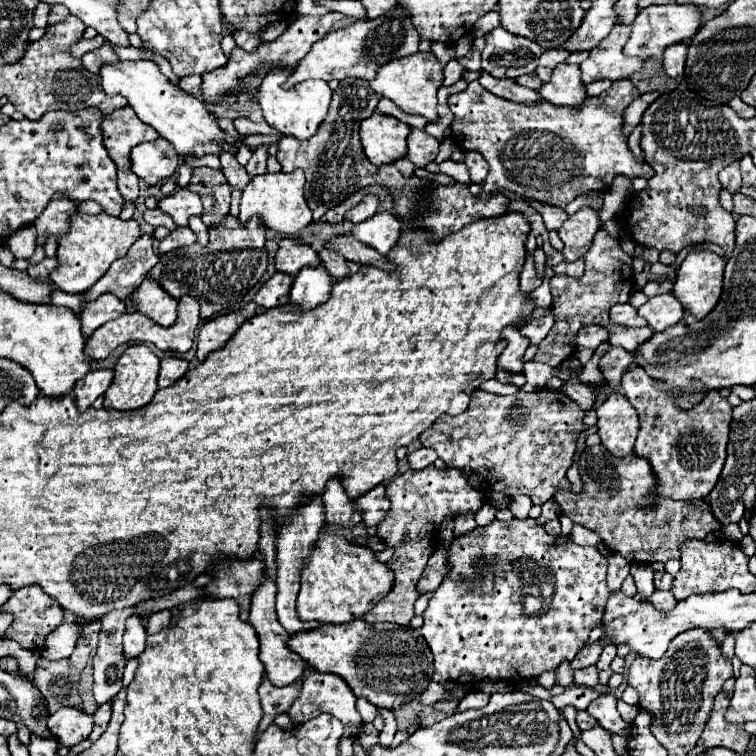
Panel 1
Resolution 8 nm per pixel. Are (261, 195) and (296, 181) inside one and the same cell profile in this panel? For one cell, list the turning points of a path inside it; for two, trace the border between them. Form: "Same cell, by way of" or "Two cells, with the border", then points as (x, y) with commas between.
Same cell, by way of (283, 195)

